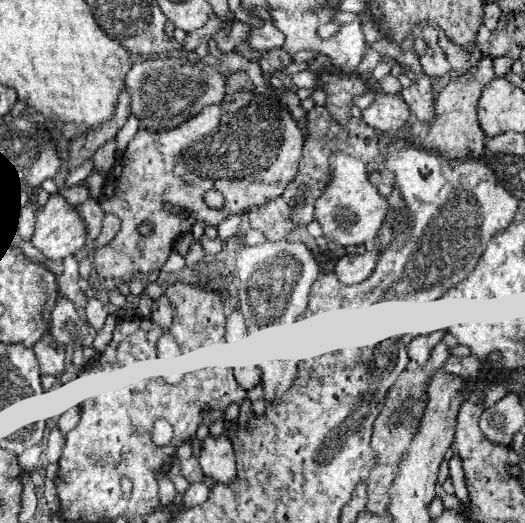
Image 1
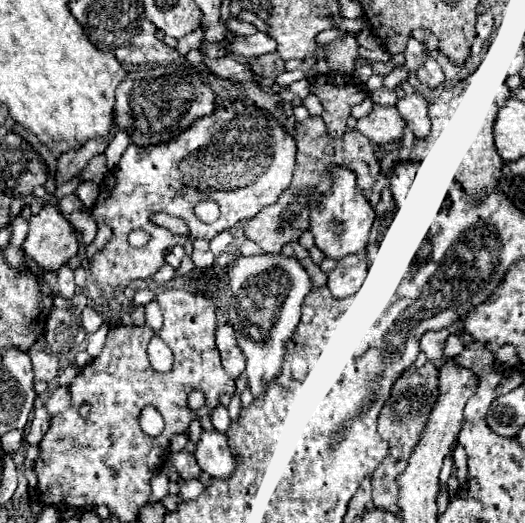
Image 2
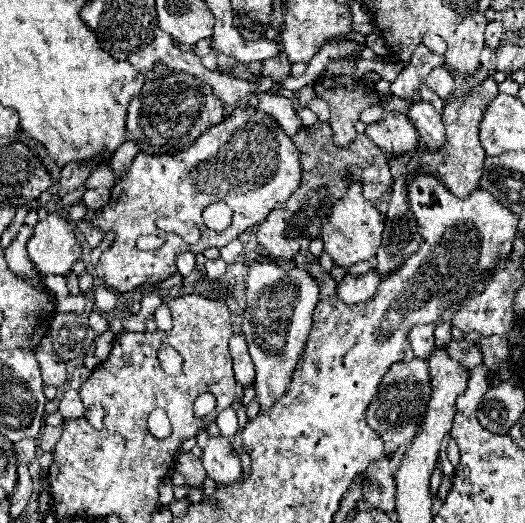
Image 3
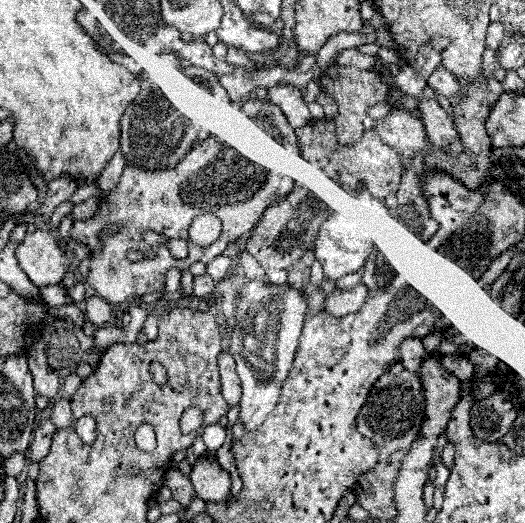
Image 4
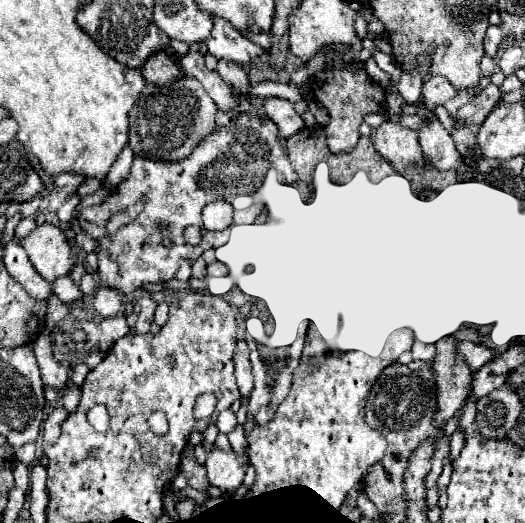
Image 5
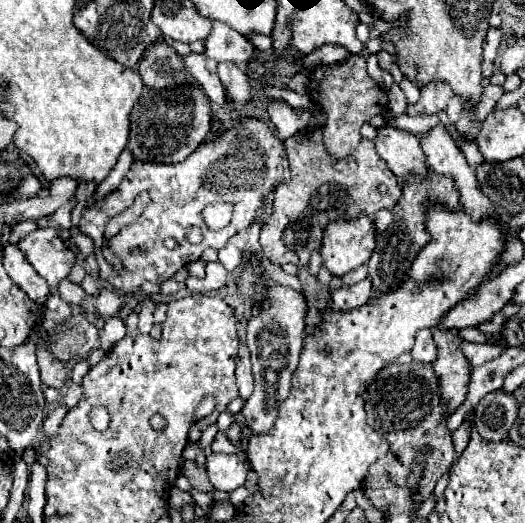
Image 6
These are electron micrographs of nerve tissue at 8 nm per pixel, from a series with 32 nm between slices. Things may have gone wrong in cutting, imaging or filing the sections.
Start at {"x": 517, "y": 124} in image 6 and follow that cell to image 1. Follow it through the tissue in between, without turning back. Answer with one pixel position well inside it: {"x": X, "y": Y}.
{"x": 503, "y": 108}

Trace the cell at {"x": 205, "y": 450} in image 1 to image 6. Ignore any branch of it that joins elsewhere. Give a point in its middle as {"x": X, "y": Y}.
{"x": 227, "y": 472}

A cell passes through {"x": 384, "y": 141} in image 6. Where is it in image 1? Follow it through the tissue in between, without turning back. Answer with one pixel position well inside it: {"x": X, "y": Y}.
{"x": 389, "y": 114}

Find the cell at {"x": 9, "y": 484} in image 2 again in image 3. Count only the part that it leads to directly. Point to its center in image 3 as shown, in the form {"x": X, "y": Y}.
{"x": 24, "y": 491}

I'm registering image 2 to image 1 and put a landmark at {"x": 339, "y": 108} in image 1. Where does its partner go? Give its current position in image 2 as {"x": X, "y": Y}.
{"x": 334, "y": 115}

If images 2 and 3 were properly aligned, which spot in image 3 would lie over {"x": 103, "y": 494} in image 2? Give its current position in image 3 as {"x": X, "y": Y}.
{"x": 115, "y": 500}

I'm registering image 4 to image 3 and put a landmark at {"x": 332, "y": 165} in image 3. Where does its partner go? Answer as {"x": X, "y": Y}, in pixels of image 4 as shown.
{"x": 338, "y": 159}

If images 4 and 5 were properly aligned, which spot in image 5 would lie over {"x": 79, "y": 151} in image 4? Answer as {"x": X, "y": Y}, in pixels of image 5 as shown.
{"x": 86, "y": 143}

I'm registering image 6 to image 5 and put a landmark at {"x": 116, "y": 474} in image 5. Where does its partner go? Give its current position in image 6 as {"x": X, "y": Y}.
{"x": 116, "y": 474}

